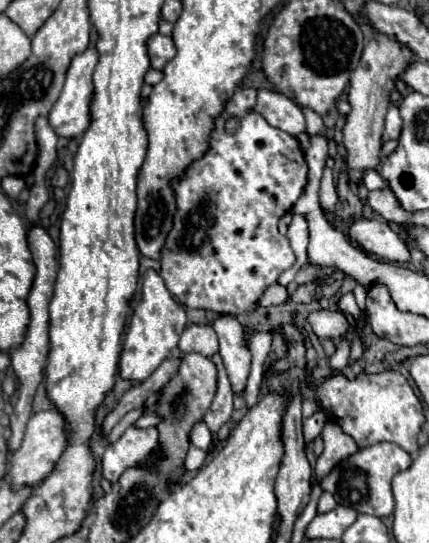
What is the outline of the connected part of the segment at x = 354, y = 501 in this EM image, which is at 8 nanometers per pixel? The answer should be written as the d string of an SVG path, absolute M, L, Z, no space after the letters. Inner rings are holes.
M378 442L374 446L360 448L356 454L348 456L342 460L338 466L332 468L332 472L320 480L320 488L330 492L338 504L354 508L356 512L362 514L372 514L372 516L388 516L394 510L394 498L392 498L392 488L390 482L394 474L400 470L406 470L412 464L412 458L408 452L404 452L400 446L392 442Z

